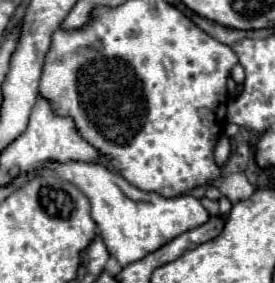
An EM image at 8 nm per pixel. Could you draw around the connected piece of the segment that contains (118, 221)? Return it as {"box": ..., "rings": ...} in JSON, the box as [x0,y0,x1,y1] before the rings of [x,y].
{"box":[48,163,210,267],"rings":[[[48,163],[48,167],[80,187],[84,195],[92,203],[92,219],[96,221],[102,239],[108,247],[108,251],[118,259],[122,267],[140,261],[144,255],[160,249],[164,243],[176,239],[178,235],[196,229],[204,225],[210,215],[202,207],[202,203],[192,195],[180,195],[180,197],[162,197],[158,193],[146,193],[130,185],[120,173],[112,171],[106,165],[94,165],[94,163]]]}

